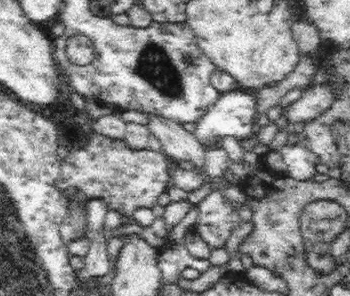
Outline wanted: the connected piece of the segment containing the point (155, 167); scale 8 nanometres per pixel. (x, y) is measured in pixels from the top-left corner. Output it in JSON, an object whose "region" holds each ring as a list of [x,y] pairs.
{"region":[[[93,133],[84,148],[69,151],[61,162],[57,187],[78,188],[90,200],[103,200],[108,210],[130,216],[138,208],[152,209],[158,204],[160,194],[170,186],[169,165],[170,159],[162,150],[136,150],[123,139],[110,140]]]}

